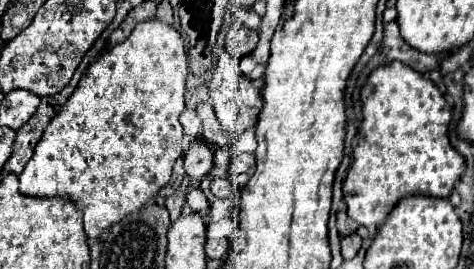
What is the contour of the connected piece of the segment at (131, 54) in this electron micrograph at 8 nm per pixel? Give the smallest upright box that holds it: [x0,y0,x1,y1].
[19,19,187,237]

